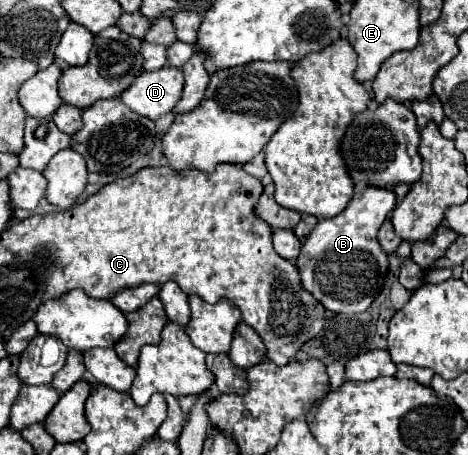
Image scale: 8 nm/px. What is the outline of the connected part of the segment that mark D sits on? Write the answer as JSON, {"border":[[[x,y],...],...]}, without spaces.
{"border":[[[171,65],[157,71],[145,71],[135,79],[131,89],[125,89],[119,99],[135,113],[157,119],[169,113],[183,93],[183,73]]]}

